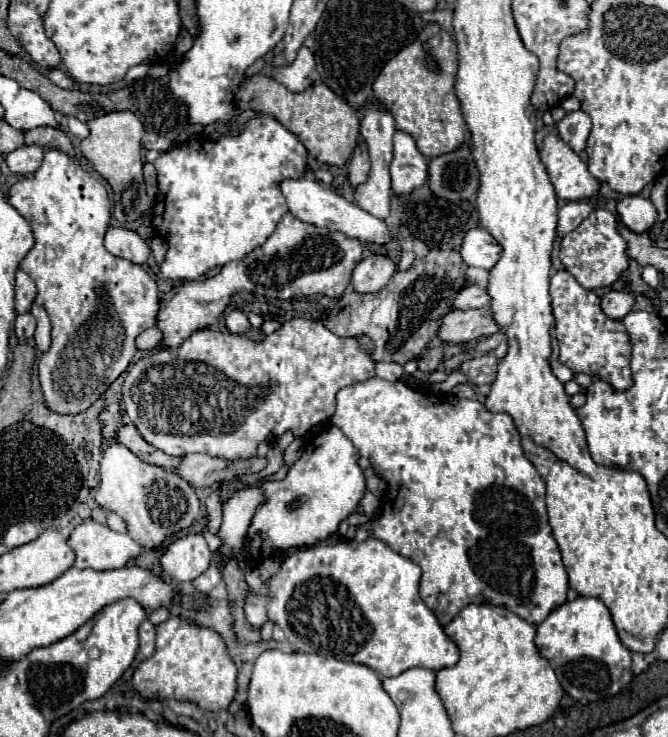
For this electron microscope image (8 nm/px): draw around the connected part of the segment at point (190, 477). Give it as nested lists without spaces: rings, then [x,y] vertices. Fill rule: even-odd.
[[[194,453],[182,459],[182,465],[176,469],[182,479],[186,479],[192,487],[212,487],[226,479],[236,479],[242,473],[256,473],[266,467],[266,457],[252,459],[216,459],[212,455]]]

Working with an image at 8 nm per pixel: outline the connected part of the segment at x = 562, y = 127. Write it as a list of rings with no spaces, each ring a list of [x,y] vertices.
[[[582,109],[568,113],[560,123],[556,123],[556,127],[558,127],[560,137],[564,139],[564,143],[568,143],[568,147],[572,151],[576,151],[576,153],[584,151],[590,129],[592,129],[592,121],[590,121],[588,113],[584,113]]]

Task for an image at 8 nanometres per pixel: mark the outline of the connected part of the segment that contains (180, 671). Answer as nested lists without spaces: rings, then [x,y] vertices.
[[[170,617],[156,627],[156,651],[152,657],[144,659],[136,667],[132,681],[134,681],[136,691],[146,699],[160,697],[160,699],[194,701],[206,711],[220,711],[220,709],[226,709],[236,695],[236,673],[238,673],[236,663],[228,655],[228,647],[220,633],[208,627],[200,627],[184,617]]]

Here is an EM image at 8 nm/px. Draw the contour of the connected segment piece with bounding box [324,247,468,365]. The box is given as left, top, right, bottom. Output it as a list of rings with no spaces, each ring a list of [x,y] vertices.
[[[434,247],[426,257],[416,257],[408,271],[396,271],[380,293],[346,291],[324,319],[324,327],[340,337],[368,335],[374,343],[374,361],[404,365],[406,361],[416,359],[436,337],[440,319],[452,309],[452,301],[466,287],[466,269],[468,265],[458,251]]]

